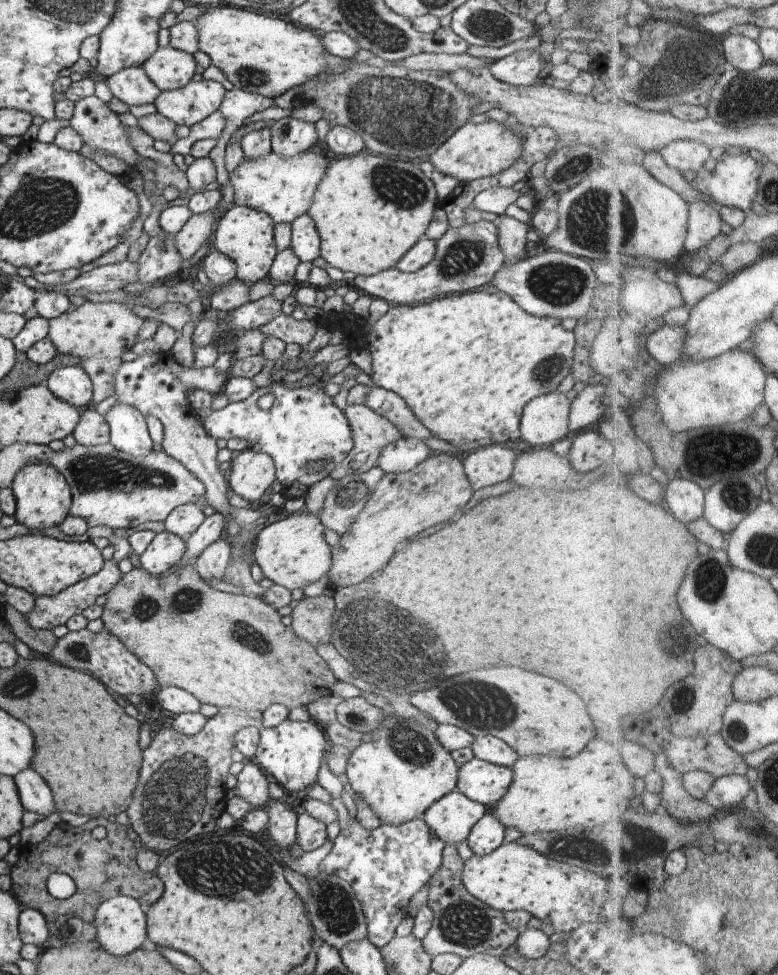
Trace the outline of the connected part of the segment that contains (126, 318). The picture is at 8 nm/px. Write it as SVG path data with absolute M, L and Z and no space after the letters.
M85 301L72 312L65 312L49 320L47 337L52 341L58 353L80 356L79 364L92 379L93 399L96 406L108 396L115 394L115 378L122 356L138 342L138 333L143 321L132 312L131 306L124 301L94 303Z

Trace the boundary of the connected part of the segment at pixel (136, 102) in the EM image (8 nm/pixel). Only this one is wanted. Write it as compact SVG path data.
M142 67L120 69L106 79L113 96L128 105L140 106L153 103L160 89L148 78Z

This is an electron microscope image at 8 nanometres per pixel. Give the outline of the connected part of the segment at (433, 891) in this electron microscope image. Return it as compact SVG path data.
M445 845L440 868L429 880L427 905L433 910L433 923L422 940L423 947L431 957L444 953L454 953L463 959L476 953L501 957L517 941L520 932L505 921L503 912L490 908L466 890L463 883L464 861L456 849L454 845Z

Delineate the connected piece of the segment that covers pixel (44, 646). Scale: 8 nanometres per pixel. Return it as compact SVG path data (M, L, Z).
M8 604L4 605L3 617L15 636L27 644L35 656L50 657L57 641L52 631L32 628L26 622L23 614Z

